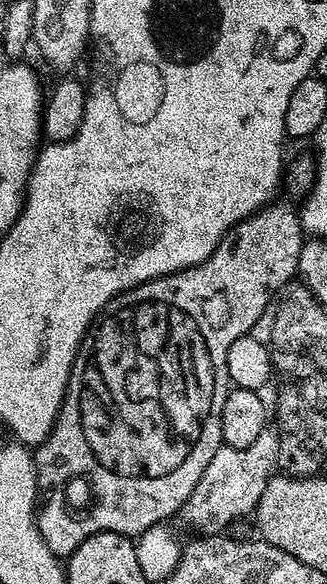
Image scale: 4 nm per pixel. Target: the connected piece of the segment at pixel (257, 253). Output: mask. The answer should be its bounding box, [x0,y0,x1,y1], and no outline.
[34,200,306,560]

